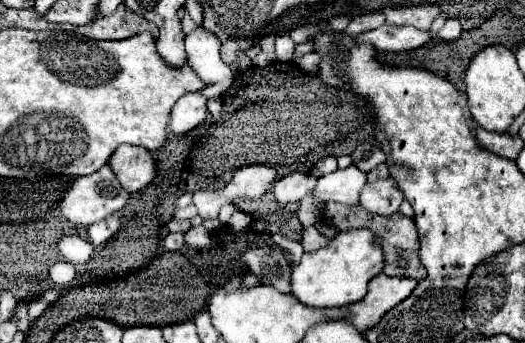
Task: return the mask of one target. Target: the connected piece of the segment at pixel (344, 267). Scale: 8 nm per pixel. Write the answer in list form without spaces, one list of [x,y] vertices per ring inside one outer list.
[[[369,229],[339,231],[325,247],[305,253],[291,273],[291,293],[311,307],[341,307],[357,303],[367,293],[367,283],[385,267],[383,249]]]

